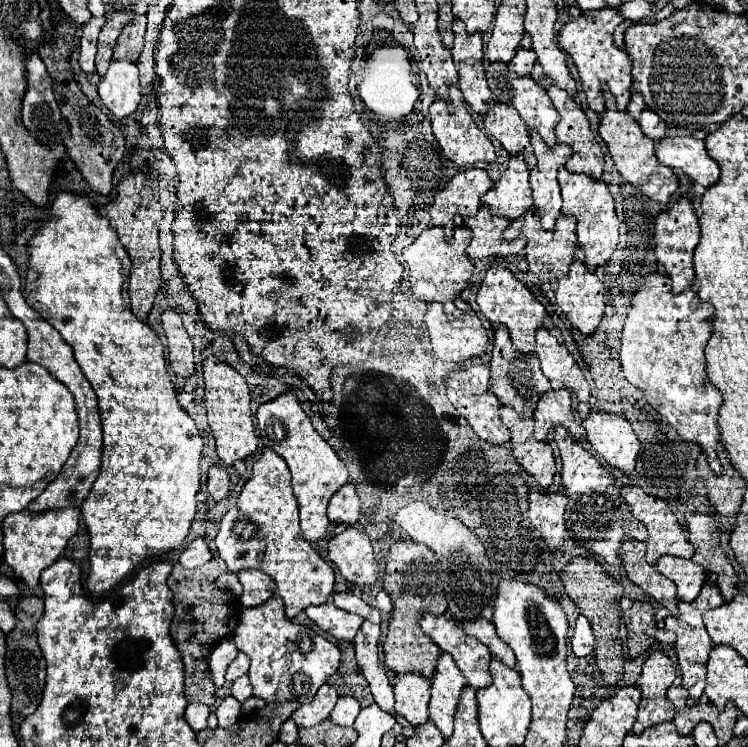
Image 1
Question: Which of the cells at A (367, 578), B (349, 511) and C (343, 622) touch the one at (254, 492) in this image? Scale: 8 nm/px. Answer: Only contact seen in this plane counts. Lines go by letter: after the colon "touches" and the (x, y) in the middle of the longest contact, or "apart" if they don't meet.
A: touches (333, 566)
B: apart
C: touches (316, 604)

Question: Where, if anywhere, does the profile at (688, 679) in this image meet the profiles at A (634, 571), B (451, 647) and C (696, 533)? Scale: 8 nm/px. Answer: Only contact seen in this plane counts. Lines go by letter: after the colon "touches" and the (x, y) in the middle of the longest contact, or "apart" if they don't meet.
A: touches (676, 609)
B: apart
C: touches (719, 589)

